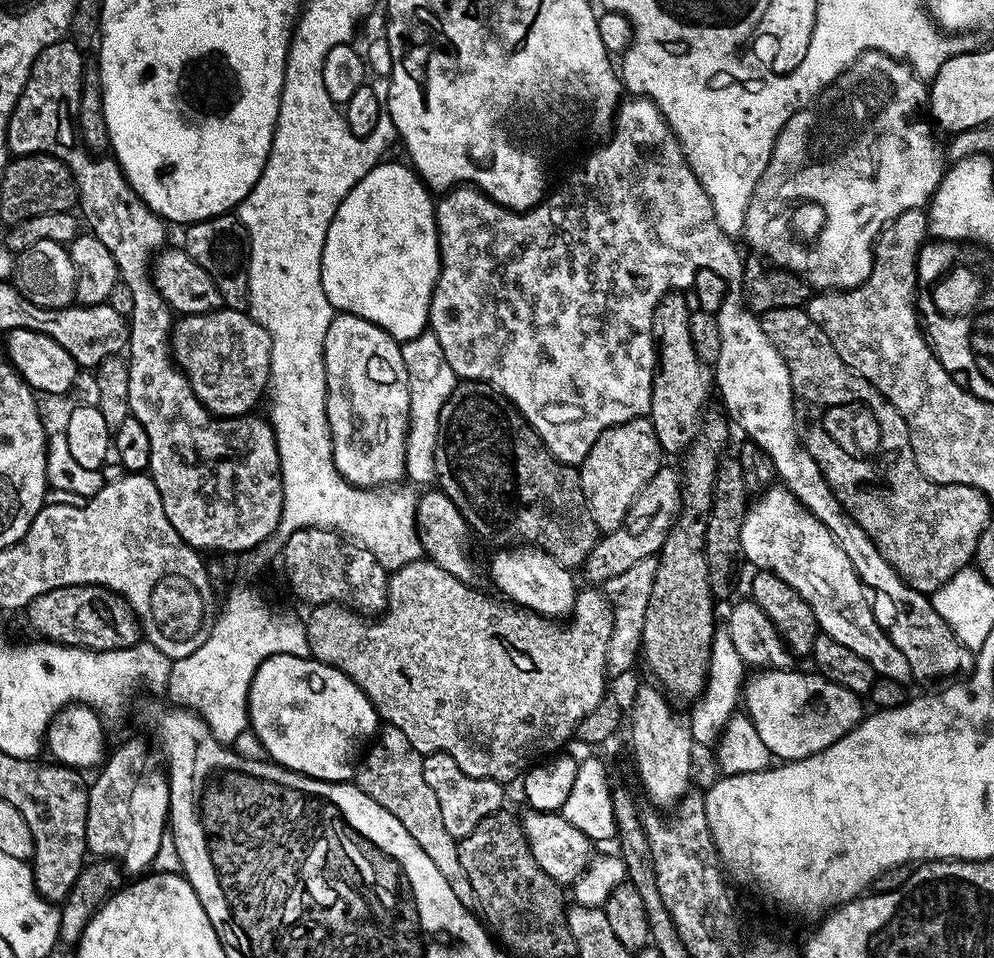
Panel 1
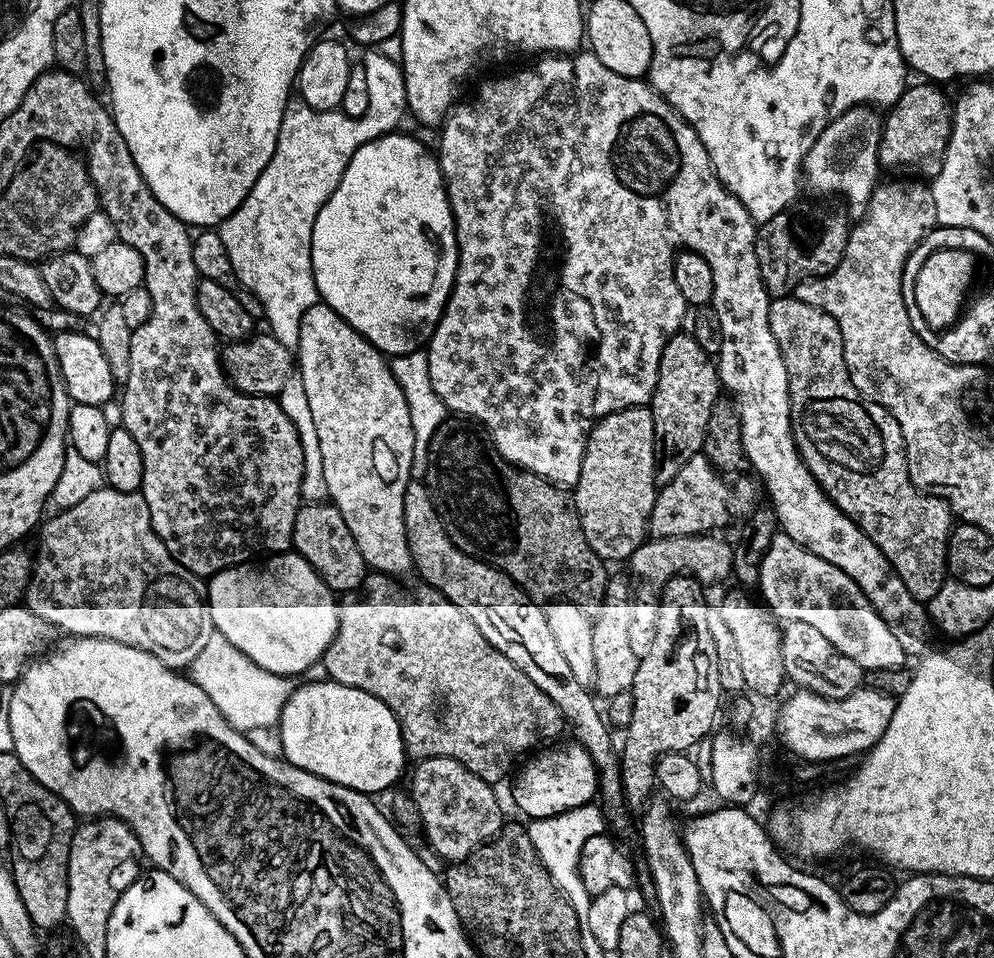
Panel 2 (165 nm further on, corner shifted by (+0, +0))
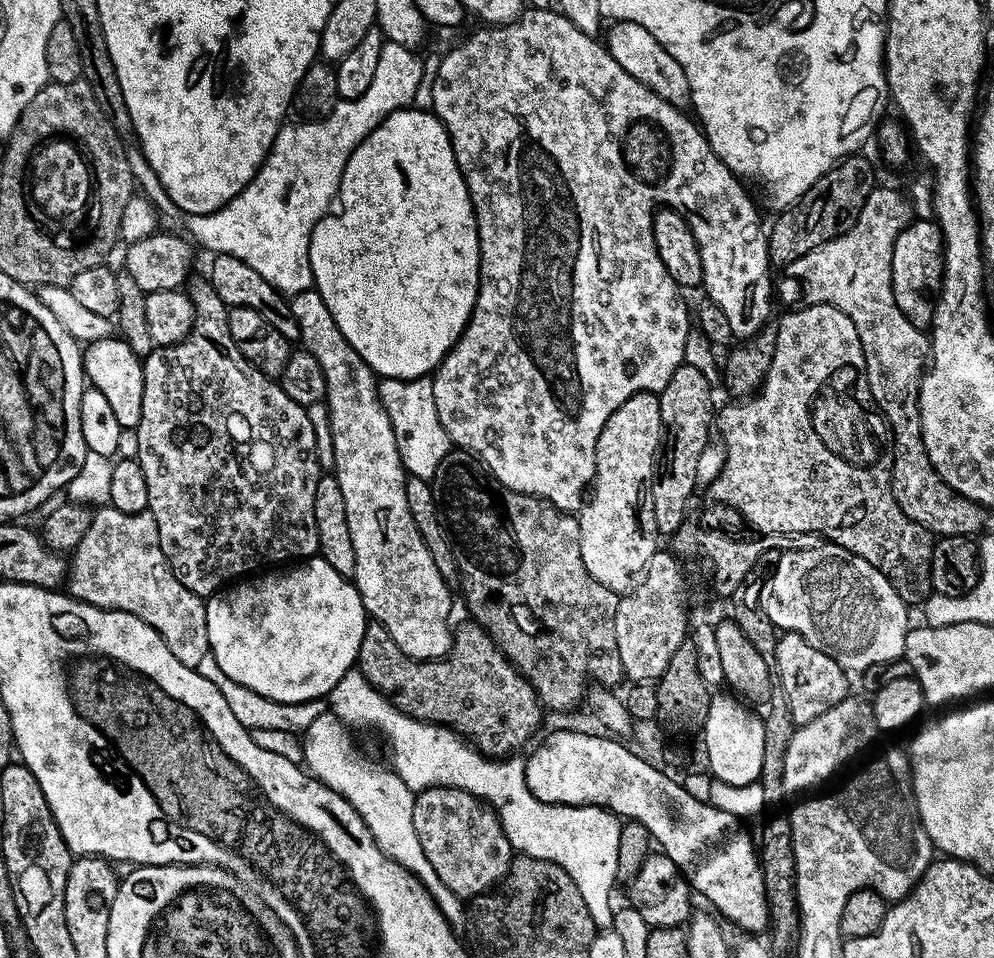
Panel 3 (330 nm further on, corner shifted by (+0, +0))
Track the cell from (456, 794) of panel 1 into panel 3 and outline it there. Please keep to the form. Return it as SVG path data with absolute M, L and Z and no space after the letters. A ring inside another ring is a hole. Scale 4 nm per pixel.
M439 786L426 788L423 792L415 793L415 797L414 834L418 834L418 842L422 842L426 862L434 866L435 873L438 874L438 878L442 878L445 886L461 898L482 896L485 892L495 888L503 880L514 859L512 843L506 838L495 810L474 794L457 788Z

